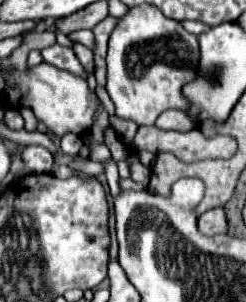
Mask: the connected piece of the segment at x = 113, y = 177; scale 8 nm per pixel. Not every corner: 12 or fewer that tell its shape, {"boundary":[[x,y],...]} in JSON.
{"boundary":[[117,162],[103,163],[105,176],[113,197],[119,192]]}

